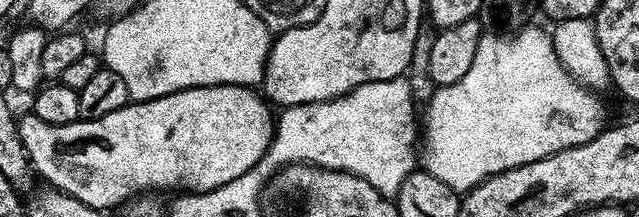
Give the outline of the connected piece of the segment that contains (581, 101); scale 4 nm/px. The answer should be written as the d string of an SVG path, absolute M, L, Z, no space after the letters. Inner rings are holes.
M529 24L522 30L517 30L515 34L509 36L506 34L494 34L491 32L481 33L478 40L478 52L474 52L474 61L470 63L470 69L467 70L466 76L458 80L458 84L441 86L433 92L433 98L426 105L428 115L423 115L422 130L428 133L428 151L423 151L422 162L428 173L438 176L442 184L446 184L451 190L457 192L467 192L472 190L481 182L486 180L491 174L497 174L499 170L509 170L522 164L530 164L534 160L542 160L551 154L562 152L571 146L586 144L594 136L598 136L600 131L605 129L604 122L604 102L600 99L601 95L597 91L589 90L587 86L580 85L573 78L568 69L558 60L558 52L552 43L552 35L546 29L539 30L536 24Z

